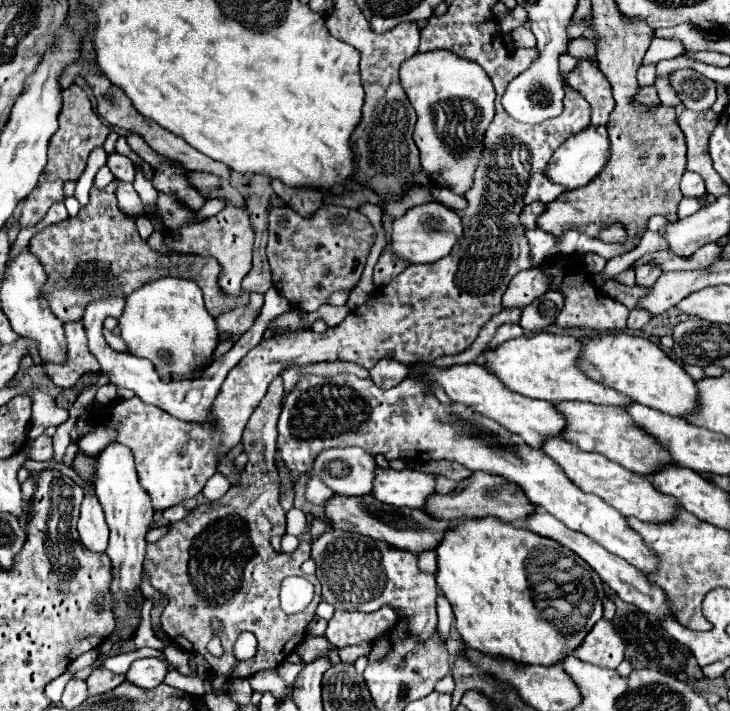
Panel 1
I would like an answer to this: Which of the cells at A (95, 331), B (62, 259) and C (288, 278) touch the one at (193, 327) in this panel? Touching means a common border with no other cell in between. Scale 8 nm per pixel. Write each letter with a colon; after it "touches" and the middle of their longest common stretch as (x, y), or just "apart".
A: touches (148, 359)
B: touches (178, 277)
C: apart

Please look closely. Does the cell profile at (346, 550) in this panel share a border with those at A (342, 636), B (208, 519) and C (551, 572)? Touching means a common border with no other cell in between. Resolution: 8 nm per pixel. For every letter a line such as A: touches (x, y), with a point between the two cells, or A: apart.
A: touches (373, 611)
B: touches (320, 585)
C: touches (436, 583)

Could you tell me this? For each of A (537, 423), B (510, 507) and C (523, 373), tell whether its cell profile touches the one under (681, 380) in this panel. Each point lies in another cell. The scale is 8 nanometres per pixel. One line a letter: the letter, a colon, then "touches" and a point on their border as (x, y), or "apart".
A: apart
B: apart
C: touches (596, 380)

